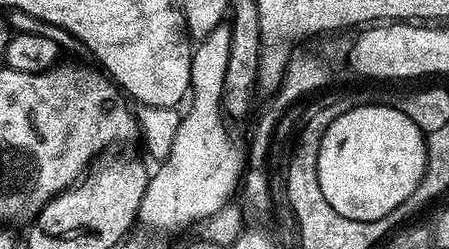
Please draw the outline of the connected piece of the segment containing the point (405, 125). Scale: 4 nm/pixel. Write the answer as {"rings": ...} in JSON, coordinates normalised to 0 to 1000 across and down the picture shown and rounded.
{"rings":[[[786,418],[735,510],[726,510],[726,542],[717,542],[717,590],[708,606],[708,735],[717,751],[717,783],[726,783],[726,815],[753,847],[771,880],[800,888],[840,888],[878,831],[886,831],[931,751],[944,699],[953,635],[949,538],[900,458],[898,434],[873,422],[791,422]]]}

